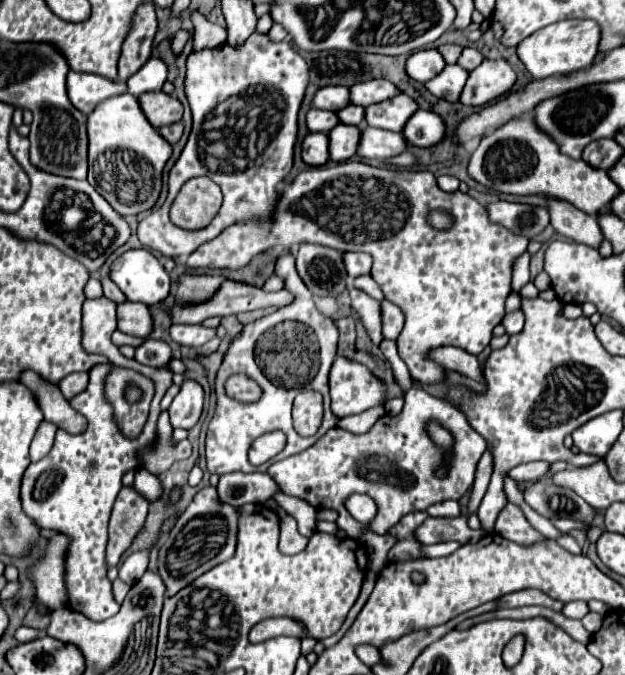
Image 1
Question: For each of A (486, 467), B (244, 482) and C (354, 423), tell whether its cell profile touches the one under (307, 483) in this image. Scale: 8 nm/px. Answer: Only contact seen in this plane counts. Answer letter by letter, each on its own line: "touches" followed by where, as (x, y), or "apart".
A: touches (476, 468)
B: touches (275, 482)
C: touches (362, 432)

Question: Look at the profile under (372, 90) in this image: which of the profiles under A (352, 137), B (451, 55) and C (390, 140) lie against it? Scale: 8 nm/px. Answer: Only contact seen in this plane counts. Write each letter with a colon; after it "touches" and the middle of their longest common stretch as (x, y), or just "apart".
A: apart
B: apart
C: apart

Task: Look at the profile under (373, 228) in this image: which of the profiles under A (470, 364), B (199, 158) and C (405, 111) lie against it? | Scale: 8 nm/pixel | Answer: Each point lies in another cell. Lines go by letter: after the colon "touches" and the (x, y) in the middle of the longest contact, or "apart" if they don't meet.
A: touches (447, 345)
B: touches (241, 222)
C: apart

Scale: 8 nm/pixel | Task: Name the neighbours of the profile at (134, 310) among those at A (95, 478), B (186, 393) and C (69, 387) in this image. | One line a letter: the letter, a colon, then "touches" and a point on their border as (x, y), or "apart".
A: touches (116, 317)
B: apart
C: apart

